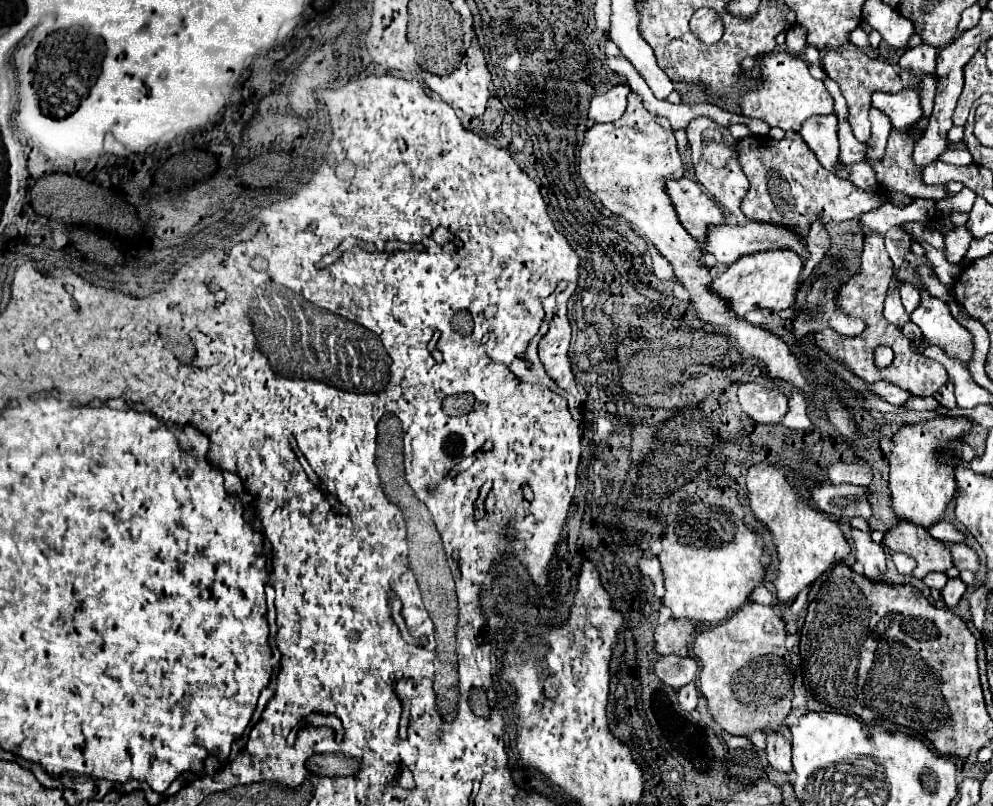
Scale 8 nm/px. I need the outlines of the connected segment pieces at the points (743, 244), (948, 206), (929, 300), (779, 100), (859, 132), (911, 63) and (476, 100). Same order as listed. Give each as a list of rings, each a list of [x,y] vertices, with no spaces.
[[[746,222],[742,226],[738,226],[738,224],[708,226],[708,234],[702,244],[702,250],[712,254],[716,266],[730,266],[740,256],[756,254],[756,252],[764,252],[764,250],[776,250],[776,248],[792,250],[798,256],[806,256],[806,244],[802,244],[796,238],[796,234],[792,234],[792,230],[780,230],[780,226],[768,226],[768,224],[760,224],[760,222]]]
[[[967,187],[952,198],[941,199],[936,203],[936,209],[942,216],[949,216],[950,212],[970,212],[977,195]]]
[[[924,296],[920,306],[910,314],[910,320],[922,330],[924,340],[928,344],[936,344],[948,352],[948,356],[968,364],[972,358],[972,336],[960,326],[946,302],[934,296]]]
[[[772,52],[760,60],[760,86],[756,90],[744,92],[740,96],[740,114],[746,118],[764,120],[770,128],[800,130],[804,118],[816,114],[832,114],[832,96],[828,94],[824,82],[814,80],[808,72],[808,64],[798,54]]]
[[[860,50],[852,51],[828,51],[822,58],[822,66],[824,72],[840,86],[842,96],[848,102],[848,110],[850,110],[850,126],[854,130],[854,136],[860,142],[868,142],[870,140],[870,120],[868,120],[868,110],[870,110],[870,96],[872,92],[896,92],[902,88],[902,80],[898,76],[898,72],[888,63],[881,59],[869,58]]]
[[[920,44],[916,48],[908,48],[900,58],[900,68],[910,72],[912,76],[926,76],[936,72],[936,48]]]
[[[476,42],[476,46],[472,46],[472,50],[464,50],[462,60],[460,60],[458,68],[452,70],[452,74],[438,76],[438,74],[428,74],[428,70],[416,70],[416,80],[422,80],[432,92],[440,94],[444,102],[448,102],[452,108],[458,108],[466,116],[472,116],[472,118],[484,114],[484,110],[486,110],[486,100],[490,98],[490,92],[488,92],[488,84],[492,82],[490,78],[492,76],[486,68],[486,60],[484,60],[484,54],[482,54],[478,42]]]

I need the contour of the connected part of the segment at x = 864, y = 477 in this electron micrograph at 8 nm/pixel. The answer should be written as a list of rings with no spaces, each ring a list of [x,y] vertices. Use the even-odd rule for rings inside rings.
[[[836,462],[828,466],[828,480],[832,484],[868,486],[872,482],[872,468],[852,462]]]

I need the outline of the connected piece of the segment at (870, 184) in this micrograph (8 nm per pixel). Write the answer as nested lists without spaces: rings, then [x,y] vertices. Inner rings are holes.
[[[840,160],[836,162],[836,172],[838,178],[850,180],[854,186],[862,188],[864,192],[878,192],[878,182],[876,182],[876,172],[868,162],[856,162],[850,166],[844,166]]]

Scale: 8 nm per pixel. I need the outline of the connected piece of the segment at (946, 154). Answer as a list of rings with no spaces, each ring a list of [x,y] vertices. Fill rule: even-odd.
[[[948,148],[940,155],[939,160],[954,166],[966,166],[973,162],[973,158],[967,149]]]

